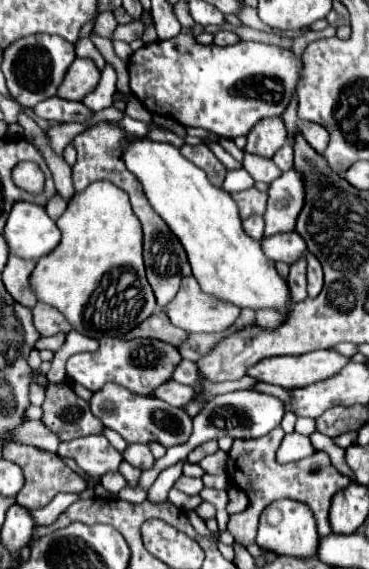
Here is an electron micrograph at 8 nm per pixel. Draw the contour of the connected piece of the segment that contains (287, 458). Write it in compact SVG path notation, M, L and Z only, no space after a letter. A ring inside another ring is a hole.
M289 433L289 435L285 435L285 439L277 451L277 461L279 463L291 463L291 461L305 459L313 453L315 453L315 449L313 449L309 437L301 435L301 433Z

